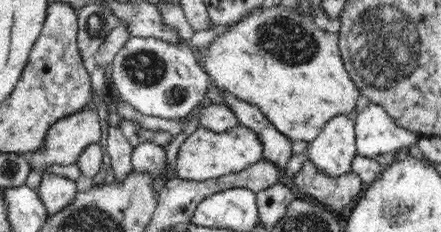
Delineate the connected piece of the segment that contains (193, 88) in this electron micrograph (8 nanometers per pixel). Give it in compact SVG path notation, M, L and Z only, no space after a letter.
M222 25L210 30L196 31L190 39L179 43L161 41L152 37L130 37L109 65L112 91L131 105L136 112L145 116L171 118L173 120L187 118L190 112L205 102L205 94L207 94L207 88L209 88L209 75L197 63L193 49L207 48L209 43L219 34L225 33L227 28L227 25Z

